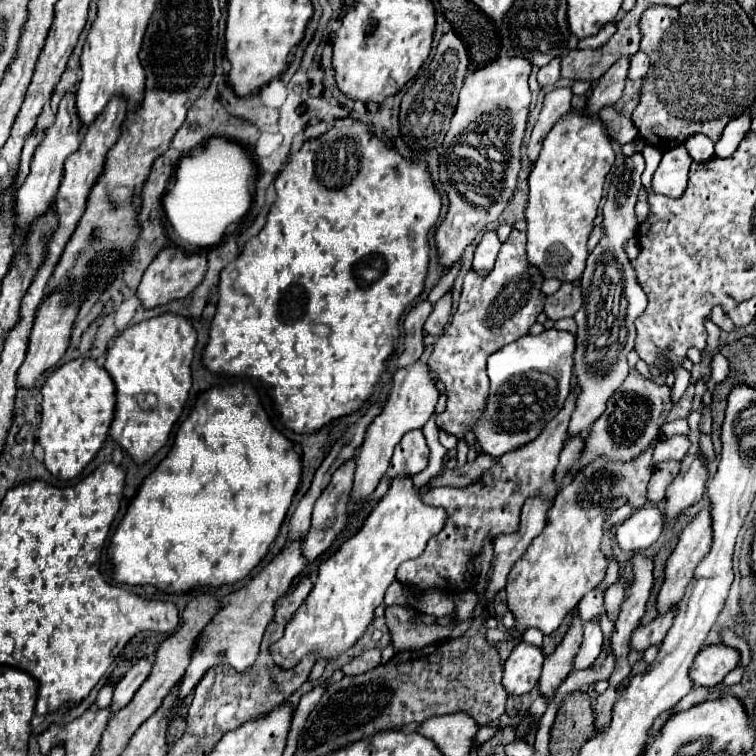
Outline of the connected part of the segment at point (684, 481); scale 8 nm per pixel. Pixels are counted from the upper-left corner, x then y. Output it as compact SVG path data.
M686 455L682 459L682 469L678 477L670 483L666 491L666 513L670 521L702 499L706 491L706 481L708 481L708 469L704 459Z

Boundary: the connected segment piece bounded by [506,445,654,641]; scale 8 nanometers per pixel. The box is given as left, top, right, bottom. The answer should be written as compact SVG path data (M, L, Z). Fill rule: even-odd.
M654 445L636 461L628 465L614 465L614 469L602 469L606 457L598 457L598 461L594 461L594 473L586 469L586 473L578 473L574 481L568 481L560 489L554 505L548 511L546 529L528 545L508 575L508 607L516 621L512 639L520 641L524 631L530 627L538 627L542 633L556 631L562 619L576 609L578 601L604 579L608 563L600 551L604 535L602 525L606 521L602 511L620 495L628 497L630 507L644 507L648 501L646 485L652 475L652 451Z

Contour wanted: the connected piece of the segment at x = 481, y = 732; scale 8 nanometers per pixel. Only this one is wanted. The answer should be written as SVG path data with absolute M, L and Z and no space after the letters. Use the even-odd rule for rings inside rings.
M490 725L480 727L480 729L478 729L478 733L476 733L476 737L474 737L474 745L472 745L472 749L478 749L478 747L480 747L480 745L484 745L488 739L492 739L496 731L498 731L498 729L496 729L496 727L490 727Z

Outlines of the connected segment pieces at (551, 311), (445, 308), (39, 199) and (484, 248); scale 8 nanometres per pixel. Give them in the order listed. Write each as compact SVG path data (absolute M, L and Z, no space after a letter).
M560 285L560 289L546 297L544 303L544 315L550 321L558 321L564 317L572 317L578 311L578 305L582 305L582 291L580 285Z
M452 289L434 305L434 311L428 317L428 321L424 325L424 331L428 335L438 337L442 333L442 329L446 327L448 319L450 319L450 311L452 311Z
M72 87L70 91L66 91L66 95L62 97L62 101L58 105L54 125L44 131L44 139L34 151L34 159L32 159L32 165L30 165L30 175L26 177L26 181L20 185L20 189L16 193L18 237L24 237L26 227L30 227L30 223L36 217L40 217L42 213L48 211L50 203L54 201L54 197L58 193L60 181L62 181L64 161L68 159L70 153L74 153L80 147L80 137L82 137L82 121L80 121L78 111L76 111L76 87Z
M494 231L484 233L482 241L480 241L478 247L476 247L474 261L472 261L472 269L474 269L480 277L486 277L486 275L494 269L494 263L496 263L496 257L498 257L500 247L502 247L502 243L498 241L498 237L496 237Z

